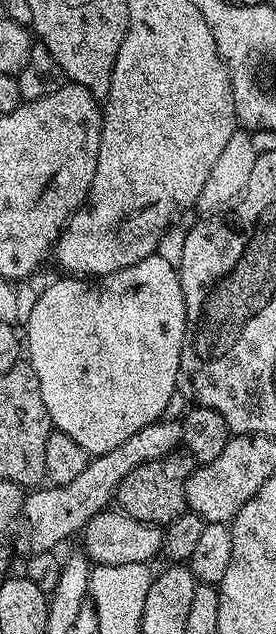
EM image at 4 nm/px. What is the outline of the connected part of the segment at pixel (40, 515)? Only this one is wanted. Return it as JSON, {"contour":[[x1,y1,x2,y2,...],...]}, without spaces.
{"contour":[[158,421,147,425,143,429,139,429,139,433,135,433,135,437,131,437,127,441,123,441,123,445,119,445,116,449,111,449,111,453,103,453,96,457,90,458,79,477,75,477,68,486,49,485,44,489,33,489,24,496,24,503,19,514,21,531,29,538,29,551,36,553,38,551,53,551,57,549,64,539,69,539,73,534,84,532,85,527,91,521,91,517,95,517,101,511,106,510,114,502,119,485,123,481,123,477,127,477,127,473,131,473,131,469,139,469,139,465,143,465,147,461,155,461,163,459,174,454,176,447,180,448,181,442,181,425,180,422]]}

